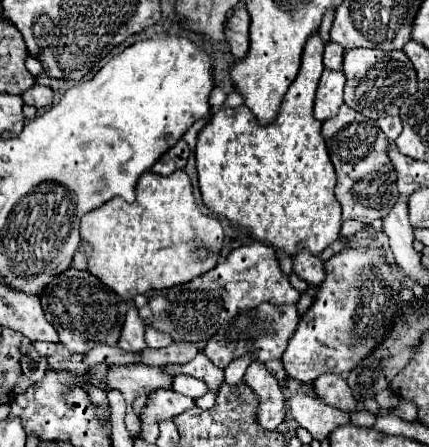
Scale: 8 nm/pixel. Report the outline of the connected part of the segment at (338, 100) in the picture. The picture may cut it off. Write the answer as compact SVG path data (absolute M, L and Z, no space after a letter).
M323 70L323 76L317 86L317 96L315 96L315 118L325 122L333 118L341 104L343 104L343 86L345 86L345 76L343 72L335 70Z

